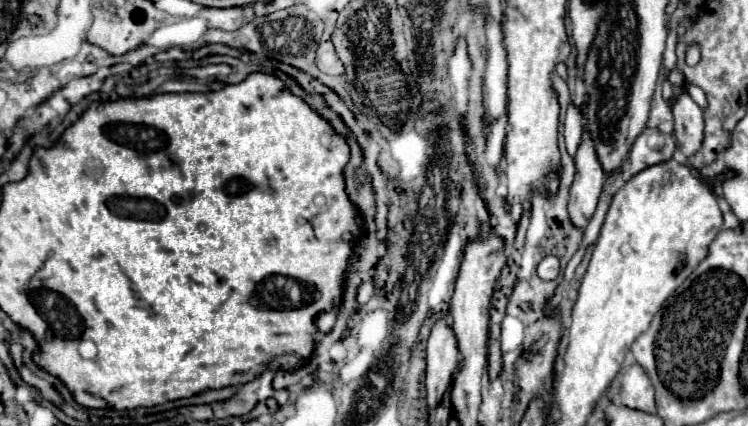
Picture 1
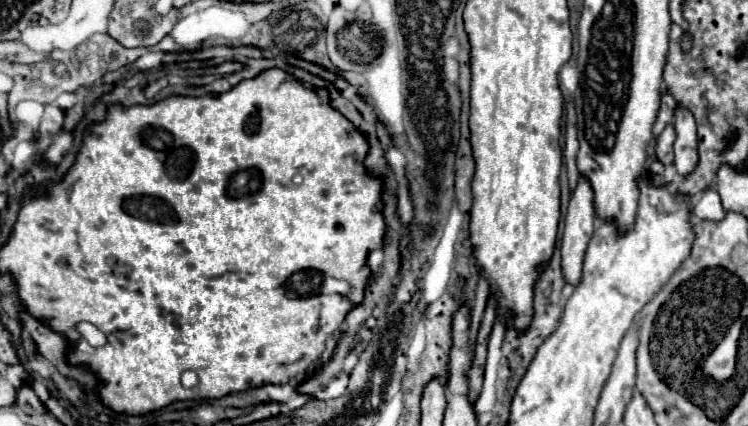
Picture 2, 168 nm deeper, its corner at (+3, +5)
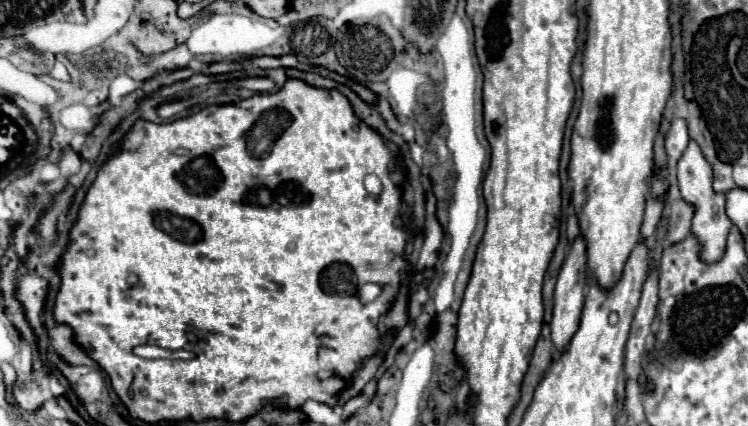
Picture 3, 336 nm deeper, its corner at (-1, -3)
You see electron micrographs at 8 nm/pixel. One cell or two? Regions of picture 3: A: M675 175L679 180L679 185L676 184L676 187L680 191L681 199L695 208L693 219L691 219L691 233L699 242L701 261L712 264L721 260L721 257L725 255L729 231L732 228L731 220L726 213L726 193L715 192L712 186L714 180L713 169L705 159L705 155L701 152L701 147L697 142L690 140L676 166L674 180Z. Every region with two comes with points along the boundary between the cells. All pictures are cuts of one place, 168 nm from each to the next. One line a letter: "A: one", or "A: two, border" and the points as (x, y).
A: one

